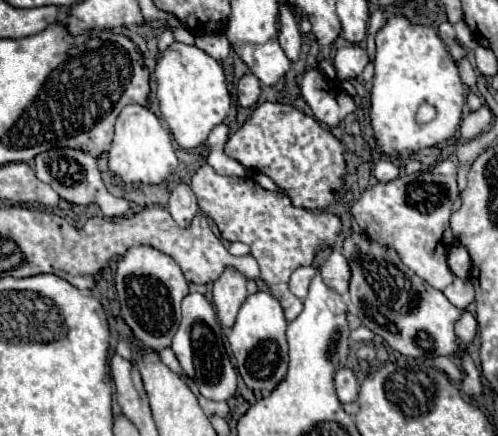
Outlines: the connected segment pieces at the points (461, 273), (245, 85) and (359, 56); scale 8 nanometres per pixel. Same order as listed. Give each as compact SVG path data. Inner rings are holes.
M451 245L447 253L447 263L457 277L469 277L471 257L463 245Z
M245 73L245 75L239 79L237 93L239 93L239 105L241 105L243 109L251 109L251 107L255 107L255 103L259 101L261 83L257 81L257 77L253 77L253 73Z
M349 45L349 47L341 47L337 49L337 53L333 55L333 67L337 71L339 81L349 81L357 75L361 75L361 71L367 65L367 53L365 49L361 49L359 45Z

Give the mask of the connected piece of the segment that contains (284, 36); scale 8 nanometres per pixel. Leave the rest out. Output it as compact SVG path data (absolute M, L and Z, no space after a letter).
M281 5L281 33L279 33L279 43L285 51L285 55L295 63L299 59L299 51L301 51L301 33L299 33L299 25L293 17L293 13L289 11L289 7Z

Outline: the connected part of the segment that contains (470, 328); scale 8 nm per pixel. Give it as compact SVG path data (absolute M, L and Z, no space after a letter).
M463 311L461 321L457 323L457 329L455 329L455 333L457 333L459 341L461 341L461 347L469 347L469 345L473 343L475 331L477 331L477 321L475 321L475 317L473 317L469 311Z

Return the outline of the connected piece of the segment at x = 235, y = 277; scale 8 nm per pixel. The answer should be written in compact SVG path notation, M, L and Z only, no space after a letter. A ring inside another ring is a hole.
M233 267L225 269L213 285L213 305L223 327L233 327L239 307L247 299L247 279Z

